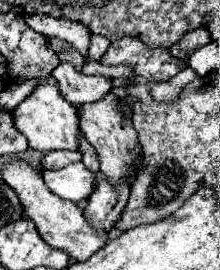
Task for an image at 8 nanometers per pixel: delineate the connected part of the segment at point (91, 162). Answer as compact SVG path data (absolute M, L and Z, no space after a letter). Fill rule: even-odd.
M85 140L83 144L79 144L79 152L83 154L83 164L87 166L87 170L91 170L93 174L99 174L99 156L97 156L97 150L91 148L91 144Z

